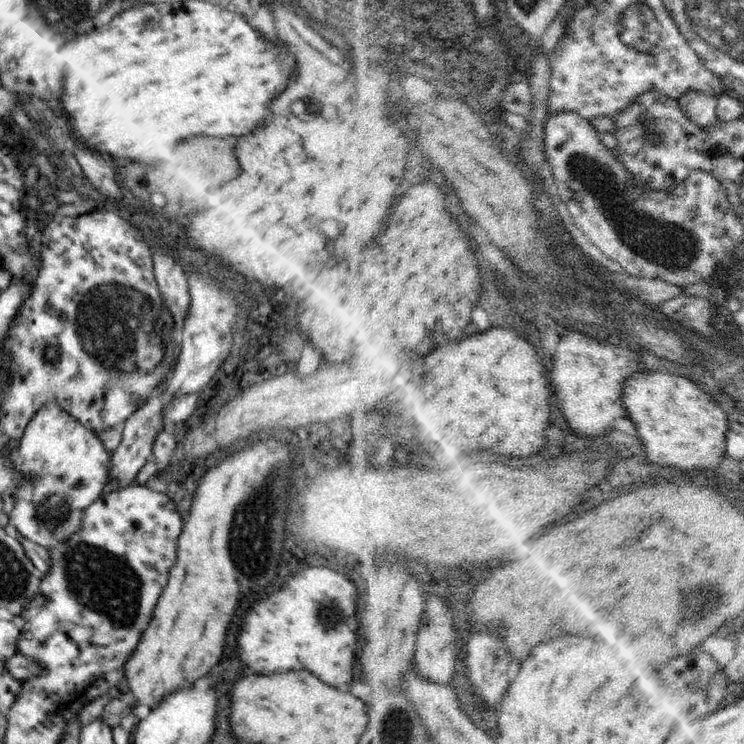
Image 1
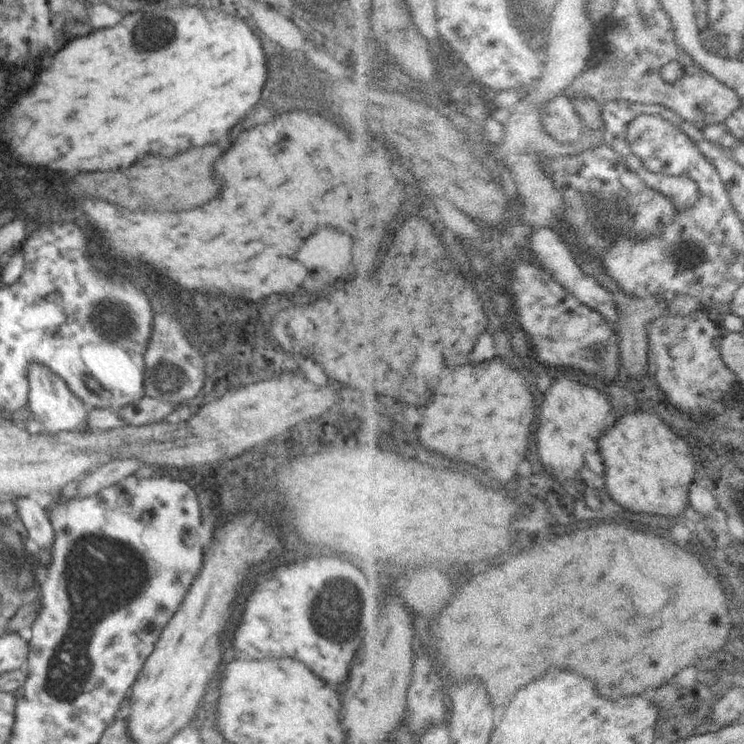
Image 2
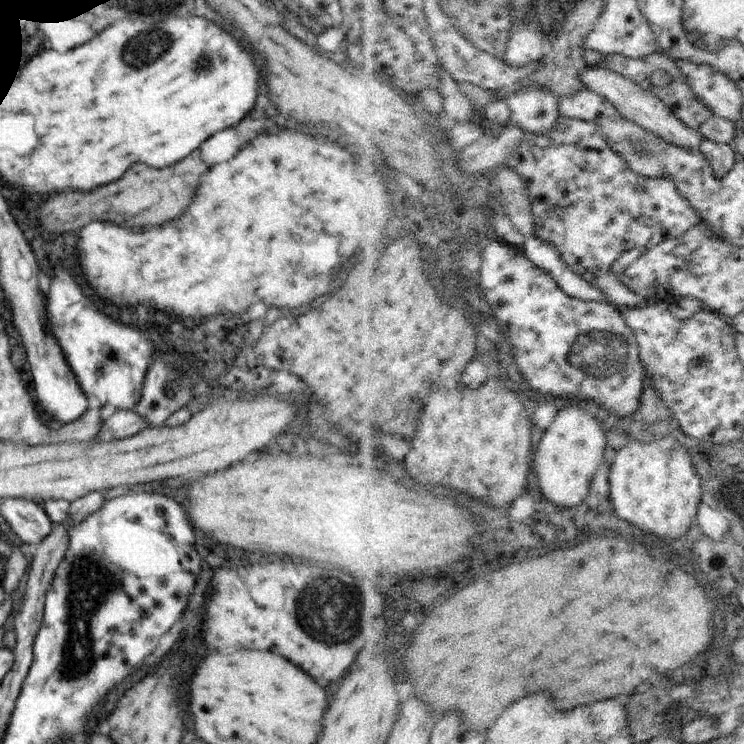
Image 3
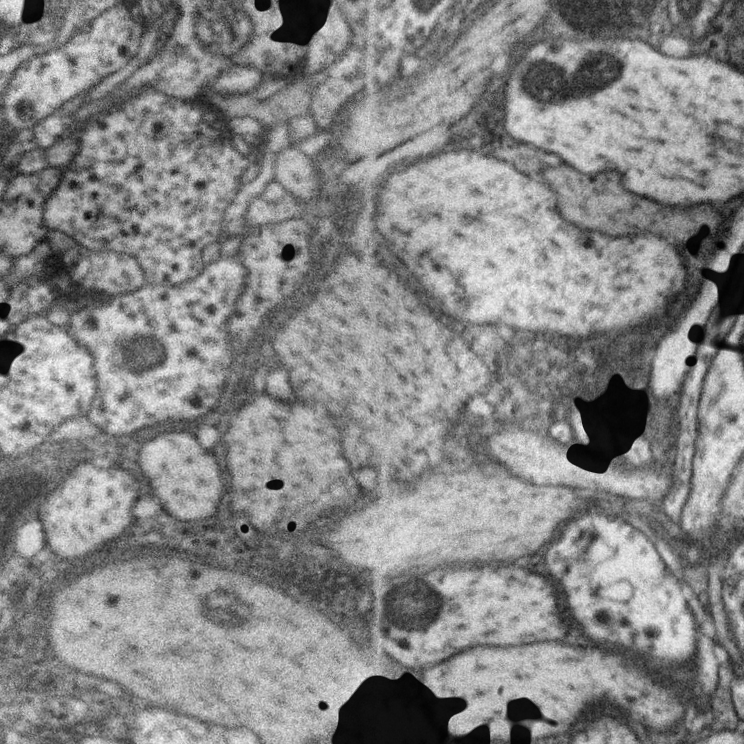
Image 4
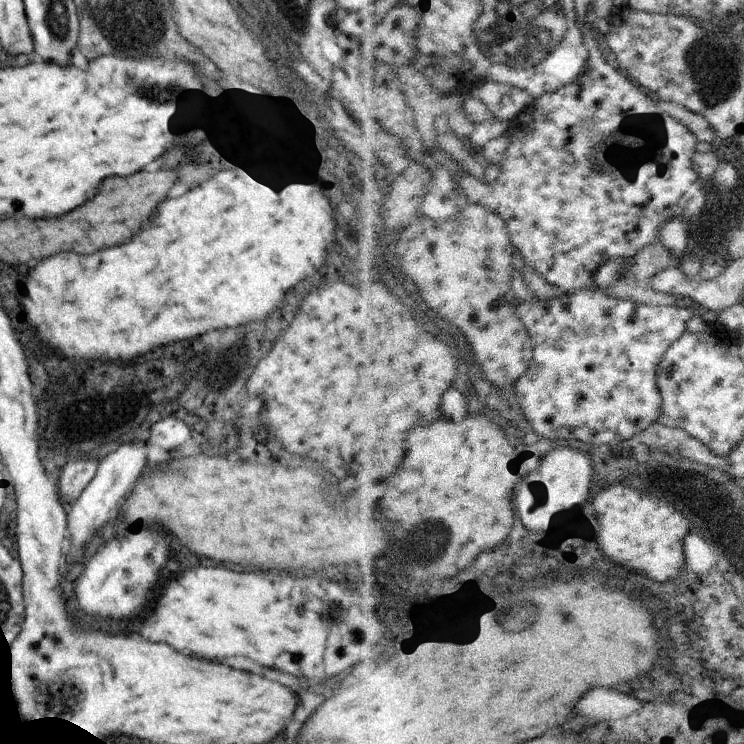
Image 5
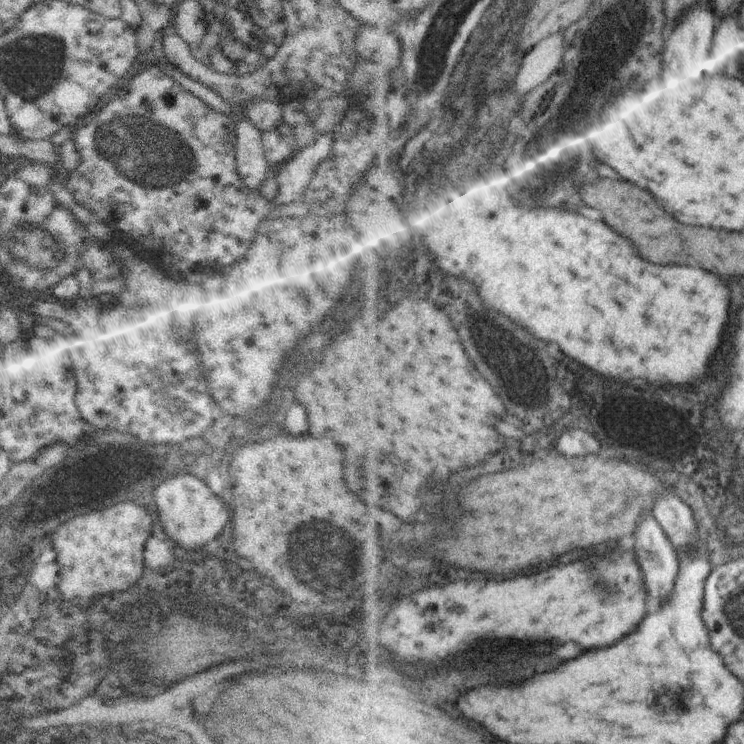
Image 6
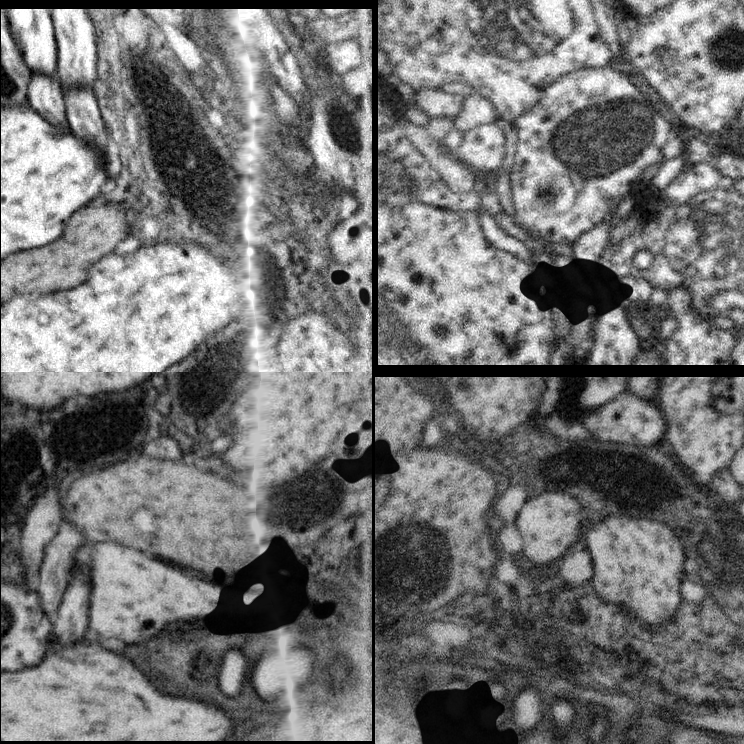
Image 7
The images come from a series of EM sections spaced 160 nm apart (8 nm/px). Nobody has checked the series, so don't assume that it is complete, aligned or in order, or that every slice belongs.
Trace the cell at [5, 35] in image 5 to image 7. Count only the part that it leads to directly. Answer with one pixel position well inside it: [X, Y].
[45, 92]

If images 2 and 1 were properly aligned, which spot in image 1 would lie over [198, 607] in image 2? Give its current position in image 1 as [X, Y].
[183, 612]

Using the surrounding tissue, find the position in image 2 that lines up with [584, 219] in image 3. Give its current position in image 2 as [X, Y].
[583, 220]

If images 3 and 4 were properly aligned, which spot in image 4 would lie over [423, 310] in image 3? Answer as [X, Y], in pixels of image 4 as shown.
[314, 303]

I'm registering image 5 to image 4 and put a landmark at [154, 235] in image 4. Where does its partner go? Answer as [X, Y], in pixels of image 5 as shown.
[590, 238]

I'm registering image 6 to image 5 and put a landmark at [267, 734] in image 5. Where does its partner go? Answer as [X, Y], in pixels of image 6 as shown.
[471, 736]

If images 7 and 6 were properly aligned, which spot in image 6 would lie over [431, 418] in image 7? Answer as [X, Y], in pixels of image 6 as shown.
[309, 423]

